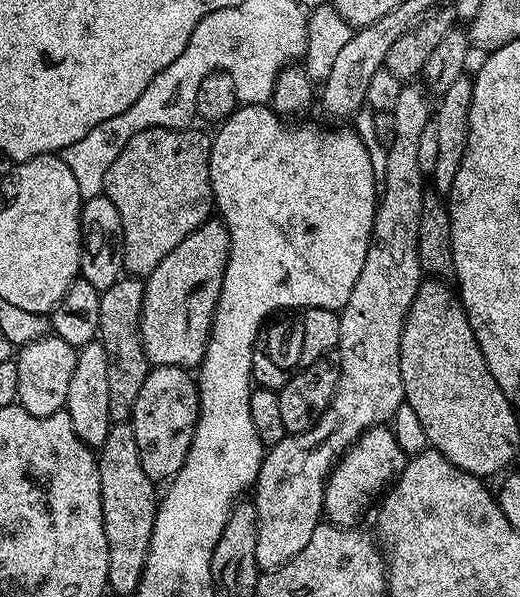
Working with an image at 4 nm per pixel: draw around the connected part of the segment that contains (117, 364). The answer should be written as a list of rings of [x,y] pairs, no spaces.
[[[122,275],[118,283],[114,283],[114,287],[106,287],[100,294],[98,340],[106,347],[106,359],[110,367],[110,419],[114,423],[124,423],[131,418],[138,391],[142,388],[142,383],[146,383],[150,368],[140,338],[143,298],[144,281],[131,275]]]

